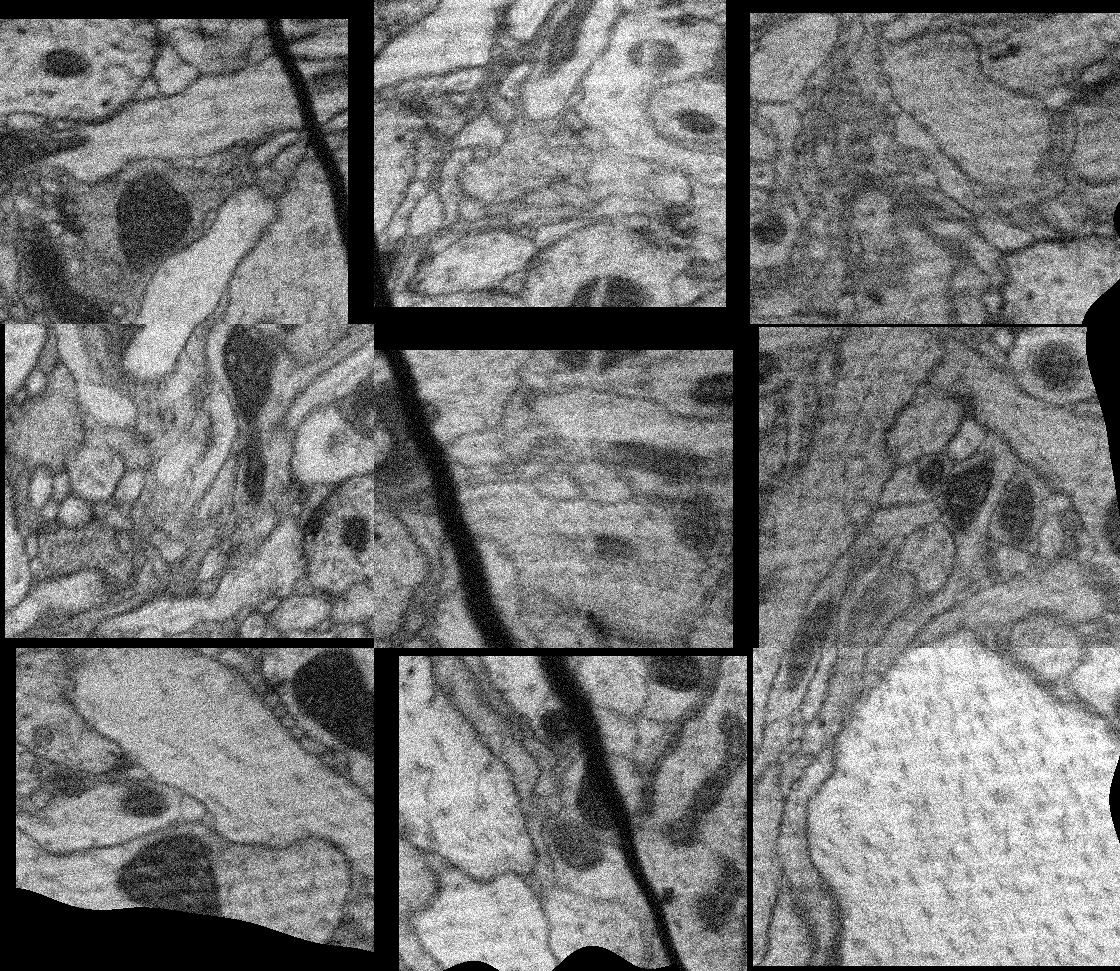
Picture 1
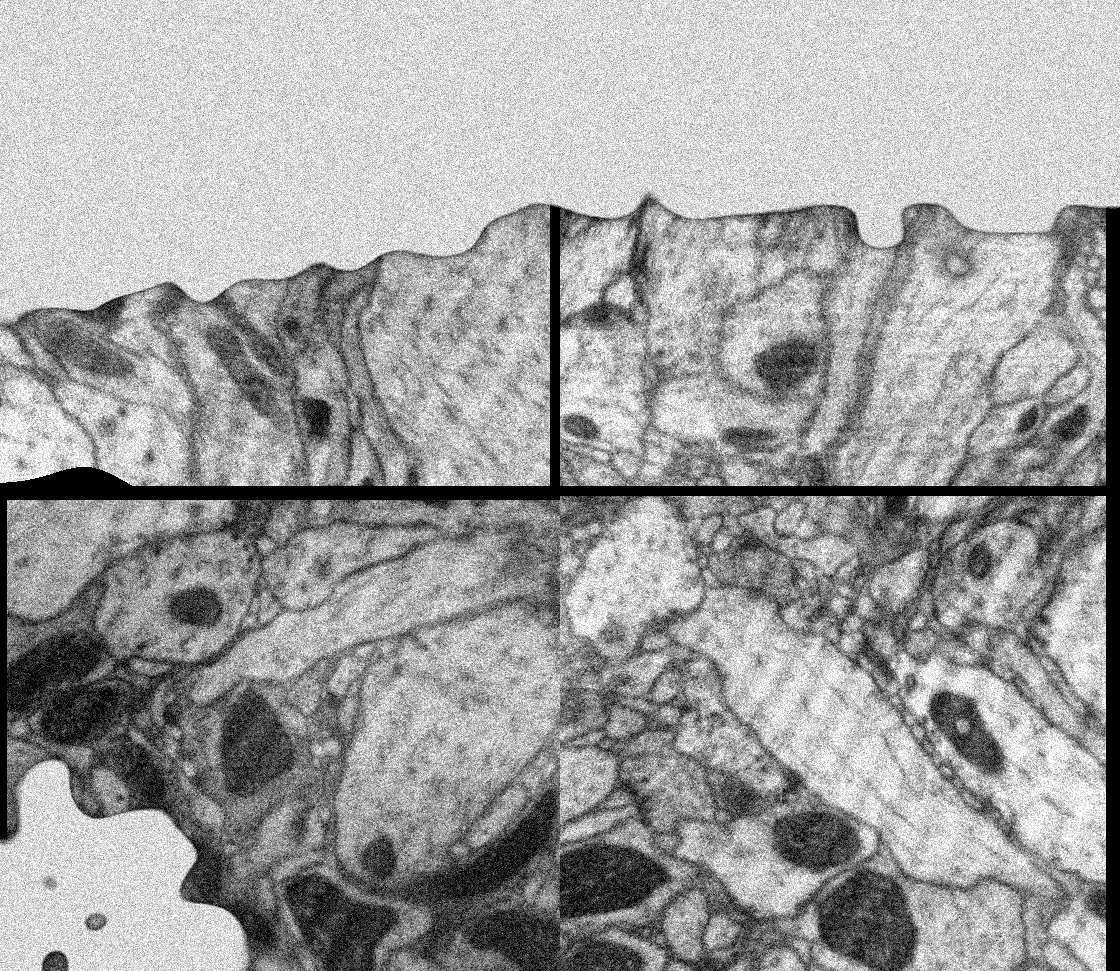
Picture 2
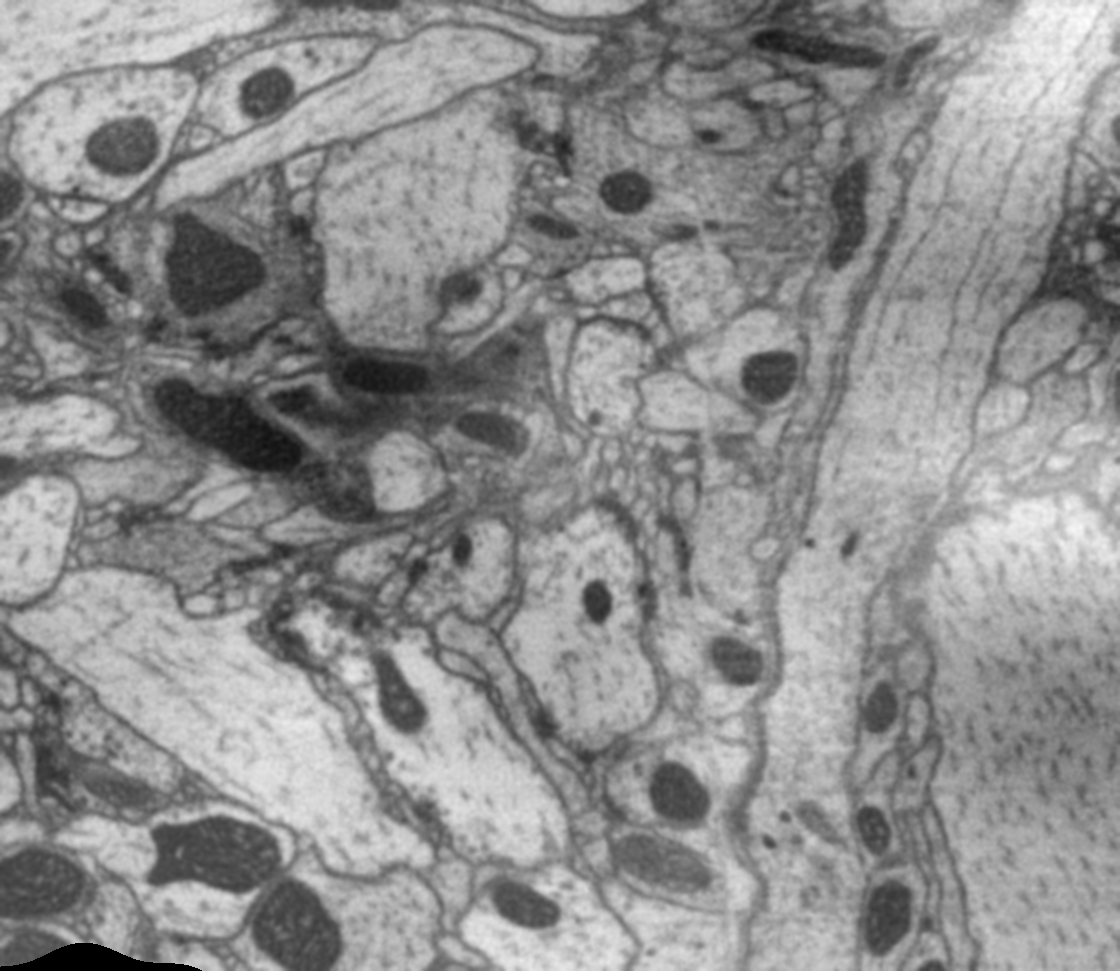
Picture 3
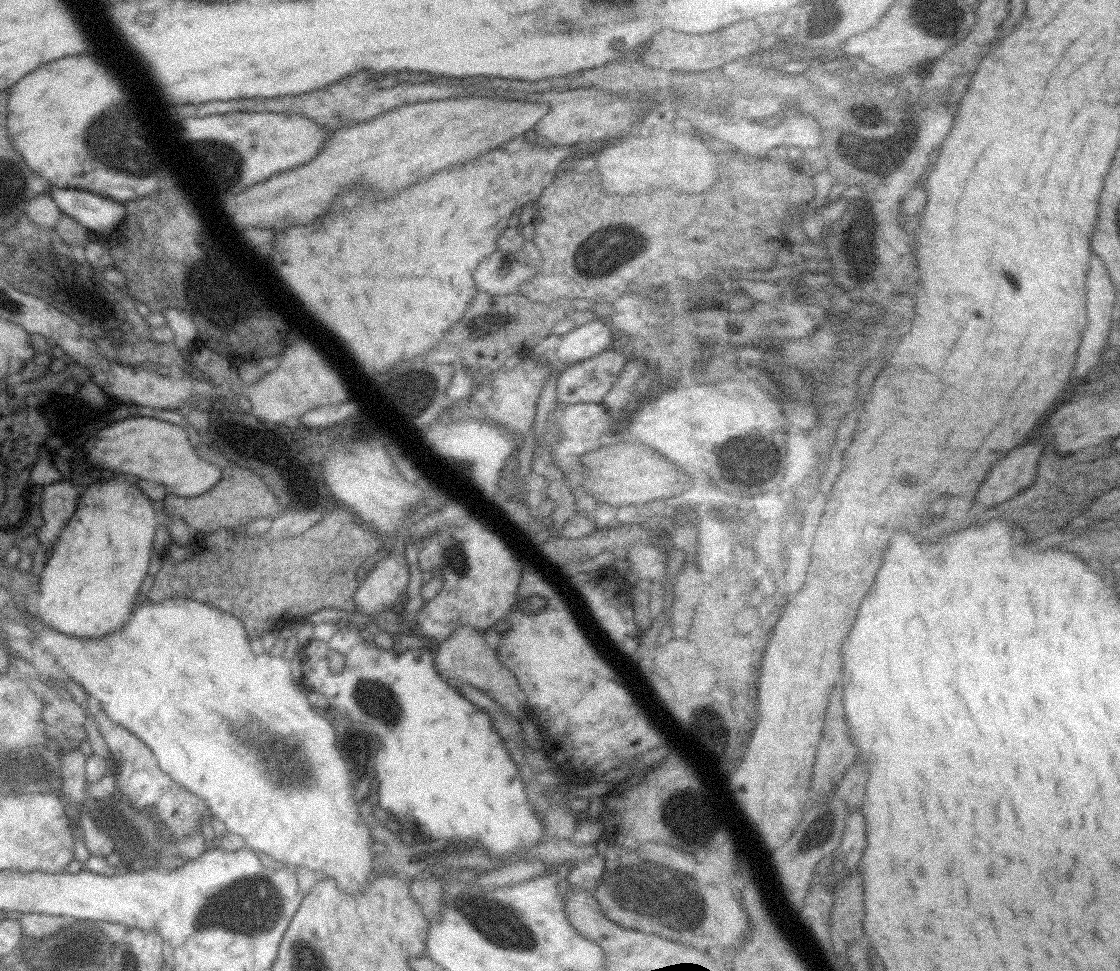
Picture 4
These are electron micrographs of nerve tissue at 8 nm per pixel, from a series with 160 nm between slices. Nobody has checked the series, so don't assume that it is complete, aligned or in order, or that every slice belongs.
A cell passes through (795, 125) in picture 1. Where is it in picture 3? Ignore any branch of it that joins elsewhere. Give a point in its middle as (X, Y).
(783, 93)

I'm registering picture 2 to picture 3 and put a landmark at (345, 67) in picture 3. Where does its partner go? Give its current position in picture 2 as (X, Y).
(388, 557)

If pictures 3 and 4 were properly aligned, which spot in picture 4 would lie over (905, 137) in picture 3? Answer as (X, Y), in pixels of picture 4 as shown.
(900, 203)

